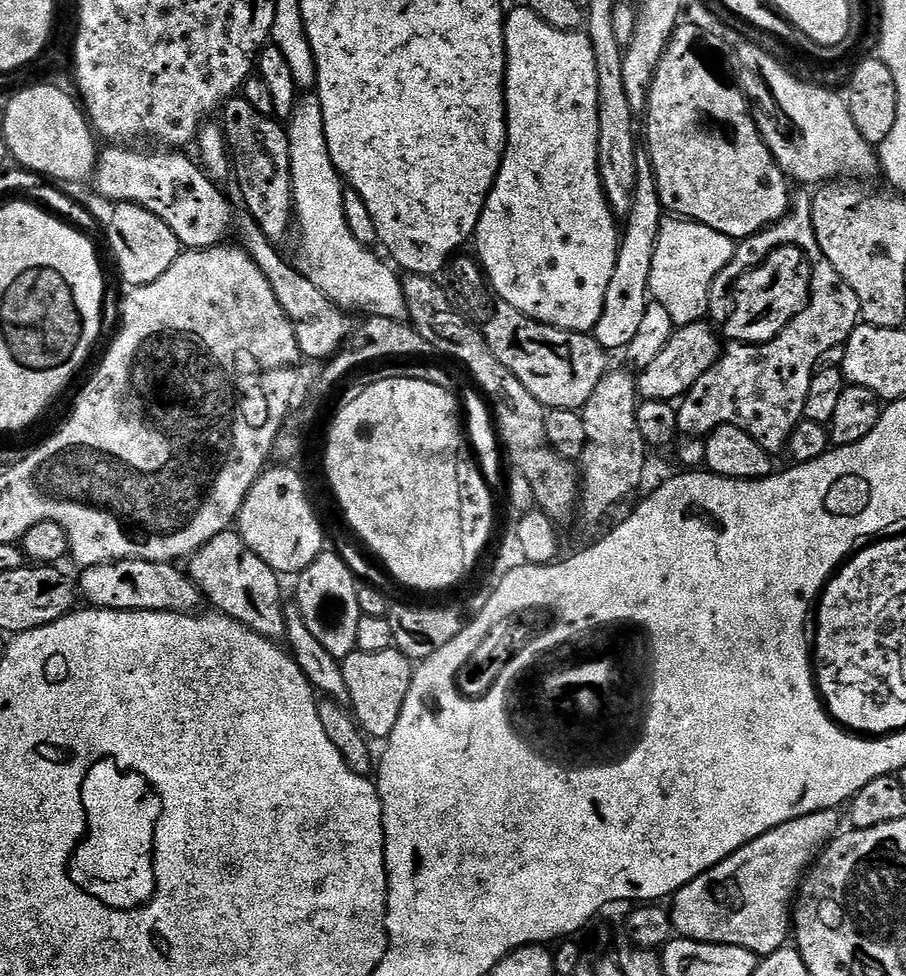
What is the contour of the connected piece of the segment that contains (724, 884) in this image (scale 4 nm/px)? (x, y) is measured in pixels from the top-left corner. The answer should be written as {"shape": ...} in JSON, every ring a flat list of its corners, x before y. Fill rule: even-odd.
{"shape":[[827,808,794,818,682,886,670,904,675,935,685,940,738,946,760,958,785,947,794,928,794,901,800,885,817,856,840,835,840,814,835,808]]}

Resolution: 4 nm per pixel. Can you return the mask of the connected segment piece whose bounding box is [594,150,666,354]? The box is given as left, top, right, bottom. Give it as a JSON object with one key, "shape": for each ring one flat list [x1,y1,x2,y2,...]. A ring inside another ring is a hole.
{"shape":[[644,150,637,151,636,157,638,158,638,186,634,190,634,206,630,208,630,214,622,226,614,278,610,278,606,302,602,306,602,318,598,318,594,329,596,340,609,354,623,353,625,348,630,346,630,342,637,337,637,331,645,319,650,301,651,267,658,246,659,230,666,219,666,209,658,198,658,182,652,169,652,160]]}

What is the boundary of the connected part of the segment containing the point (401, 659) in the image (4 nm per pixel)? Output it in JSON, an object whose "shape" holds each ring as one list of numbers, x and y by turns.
{"shape":[[396,647,381,650,379,654,351,652,342,661,342,674,346,678,346,690,350,690,350,710,365,736,373,741,387,741,388,735,398,726,399,715,410,694,414,662]]}

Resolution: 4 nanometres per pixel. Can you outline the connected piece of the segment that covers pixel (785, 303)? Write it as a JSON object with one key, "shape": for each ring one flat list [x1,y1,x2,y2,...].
{"shape":[[779,245,758,267,733,285,731,313,724,329,731,341,765,344,772,341,811,299,813,261,796,245]]}

